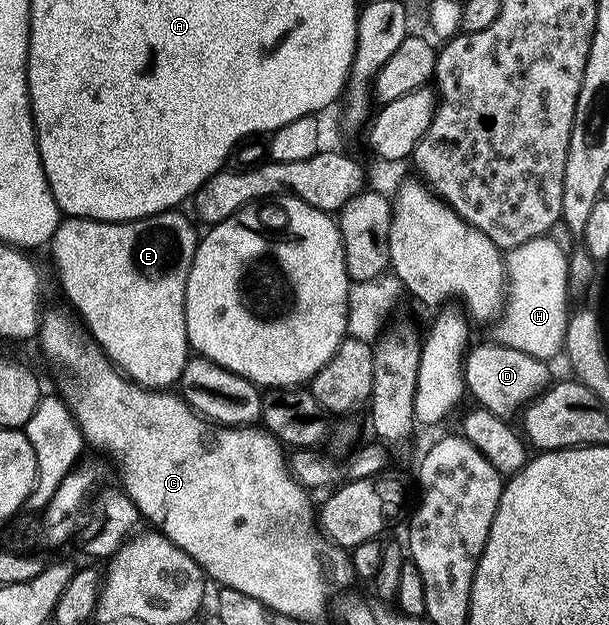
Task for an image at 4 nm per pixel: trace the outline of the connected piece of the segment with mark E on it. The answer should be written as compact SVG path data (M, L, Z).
M180 210L159 212L141 220L90 220L86 216L70 216L61 219L50 241L60 284L69 302L76 307L75 315L82 324L84 319L83 327L88 335L128 379L153 390L179 385L182 370L190 358L184 299L198 231L182 213Z

